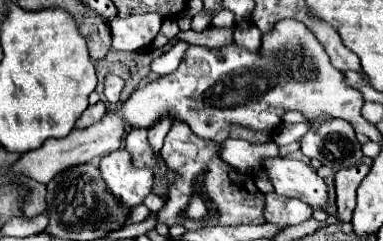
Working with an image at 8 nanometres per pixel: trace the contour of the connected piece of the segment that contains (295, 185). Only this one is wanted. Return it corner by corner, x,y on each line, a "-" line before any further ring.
277,157
277,159
267,159
263,167
267,169
271,183
279,195
299,199
307,203
311,209
319,211
327,209
327,199
329,199
327,185
303,161

